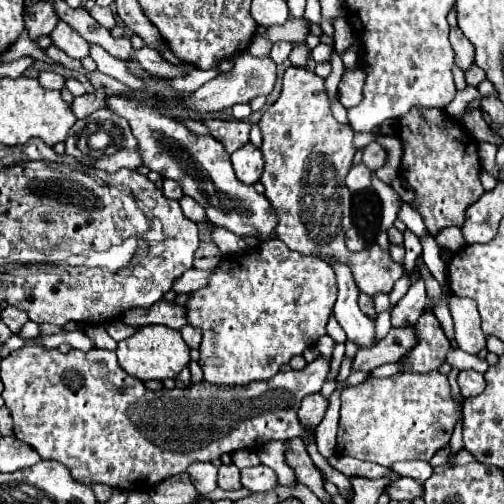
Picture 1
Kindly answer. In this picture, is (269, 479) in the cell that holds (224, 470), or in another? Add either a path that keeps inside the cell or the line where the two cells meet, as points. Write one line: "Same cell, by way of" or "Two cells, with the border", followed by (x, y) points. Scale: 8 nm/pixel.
Two cells, with the border (240, 470), (241, 483), (243, 484), (243, 488)

